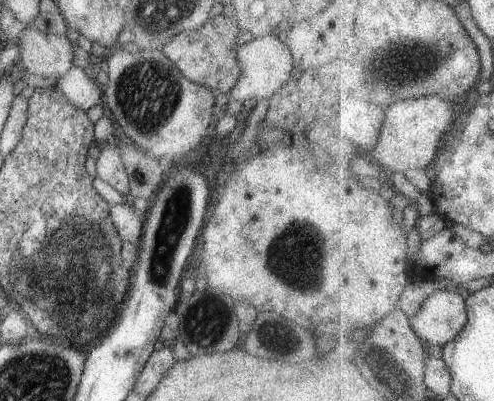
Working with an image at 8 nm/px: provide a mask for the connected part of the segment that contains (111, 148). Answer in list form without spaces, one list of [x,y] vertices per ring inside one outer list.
[[[111,142],[98,146],[95,151],[96,175],[101,181],[116,189],[120,196],[124,196],[129,193],[129,184],[119,157],[117,142]]]

